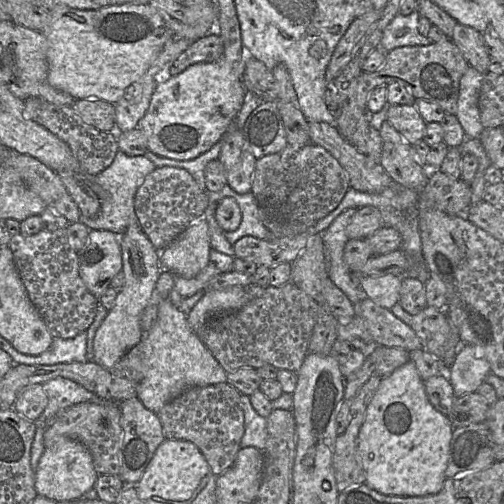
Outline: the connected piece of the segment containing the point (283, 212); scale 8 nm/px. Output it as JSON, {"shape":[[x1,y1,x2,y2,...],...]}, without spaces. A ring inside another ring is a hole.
{"shape":[[309,143,301,148,287,145,281,152,257,159,251,192,261,210,263,224,266,220,283,220,310,228,338,205,349,187,347,175,333,155]]}

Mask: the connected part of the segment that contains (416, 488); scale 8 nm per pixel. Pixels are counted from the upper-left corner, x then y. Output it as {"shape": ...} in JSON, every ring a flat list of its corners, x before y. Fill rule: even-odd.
{"shape":[[407,361,405,364,394,370,390,375,381,378,378,389,367,406,365,419,360,427,356,440,358,455,365,475,365,483,370,488,388,496,421,497,436,494,441,489,443,479,445,478,443,471,445,468,448,435,451,429,453,428,450,428,446,417,436,412,428,403,424,393,423,381,416,375,411,362]]}

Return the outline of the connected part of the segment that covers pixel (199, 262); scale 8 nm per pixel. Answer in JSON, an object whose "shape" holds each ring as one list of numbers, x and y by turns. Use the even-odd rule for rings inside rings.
{"shape":[[205,218,197,219,159,253,160,269,185,279,194,278,207,266,210,250,208,223]]}

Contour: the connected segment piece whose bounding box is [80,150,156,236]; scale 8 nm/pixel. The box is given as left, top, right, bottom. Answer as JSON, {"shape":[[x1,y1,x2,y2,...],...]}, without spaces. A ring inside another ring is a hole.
{"shape":[[118,150,112,164,90,179,90,188,100,202,99,213,93,218,82,215,80,223,86,225,90,230,111,231,117,236,121,236,130,225,138,225,139,221,134,210,134,198,145,177,155,169,155,164,144,155,128,156]]}

